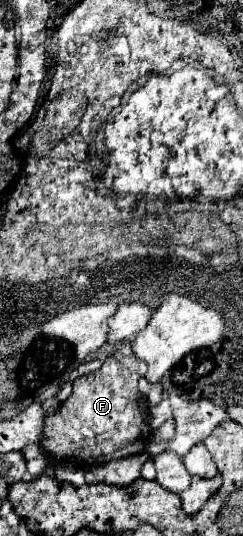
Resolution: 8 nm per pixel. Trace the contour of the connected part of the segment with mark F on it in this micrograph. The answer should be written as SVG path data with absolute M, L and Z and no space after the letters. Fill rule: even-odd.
M112 355L98 371L78 377L74 381L72 395L44 421L42 449L54 459L86 459L88 465L102 465L110 459L144 451L146 437L150 437L148 407L146 401L142 403L142 393L138 389L138 381L144 377L144 373L146 363L134 355ZM84 443L96 445L88 449L82 447Z

